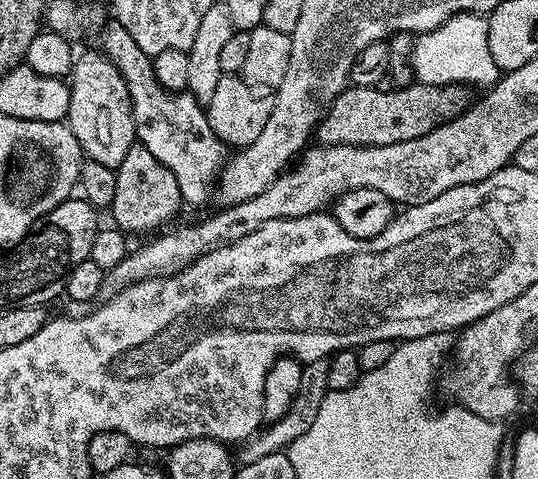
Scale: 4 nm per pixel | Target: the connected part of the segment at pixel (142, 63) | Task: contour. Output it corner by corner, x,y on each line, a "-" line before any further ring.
111,23
104,31
101,51
121,71
125,87
129,87
138,144
173,171
173,179
177,179
177,187
188,206
205,204
213,197
213,186
229,157
228,146
209,127
206,108
192,93
165,88
155,74
154,60
133,43
133,35
118,23

